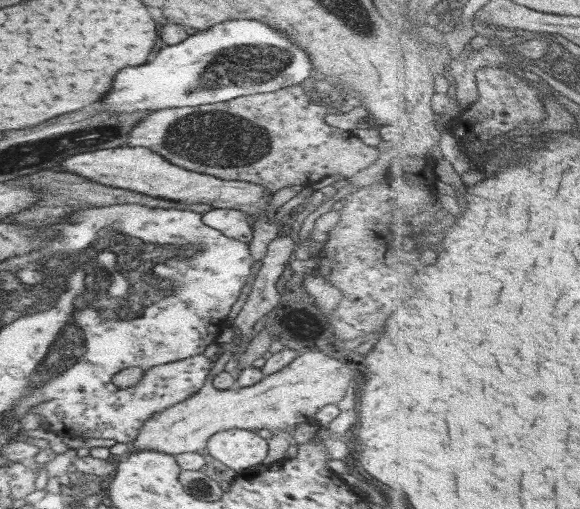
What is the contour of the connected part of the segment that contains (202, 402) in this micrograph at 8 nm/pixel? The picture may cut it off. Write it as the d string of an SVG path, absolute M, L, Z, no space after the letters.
M311 350L296 355L284 368L263 377L258 383L245 388L217 390L207 381L191 397L149 416L141 425L135 439L128 444L124 455L133 451L157 451L175 456L205 449L208 437L219 430L245 429L258 431L269 429L272 435L266 439L267 455L262 461L271 464L285 457L287 447L298 448L291 430L295 425L308 423L319 409L336 404L352 384L356 373L345 362L333 359L321 351Z

